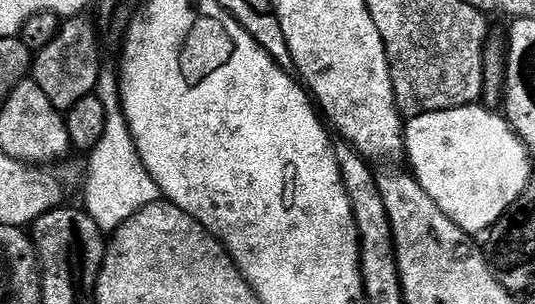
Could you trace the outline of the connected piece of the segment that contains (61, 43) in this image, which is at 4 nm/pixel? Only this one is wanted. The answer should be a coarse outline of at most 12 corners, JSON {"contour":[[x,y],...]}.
{"contour":[[67,18],[31,76],[57,111],[92,95],[100,33]]}

